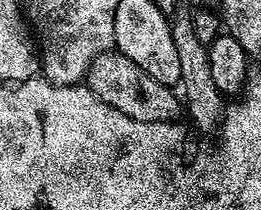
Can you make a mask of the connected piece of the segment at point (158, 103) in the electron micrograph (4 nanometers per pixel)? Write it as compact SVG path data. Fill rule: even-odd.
M117 49L105 51L103 55L97 55L92 61L84 80L92 94L100 101L104 101L110 107L120 109L128 117L136 121L148 121L149 123L169 123L177 120L178 109L180 113L180 99L171 88L165 87L156 77L148 77L136 61L128 61Z

